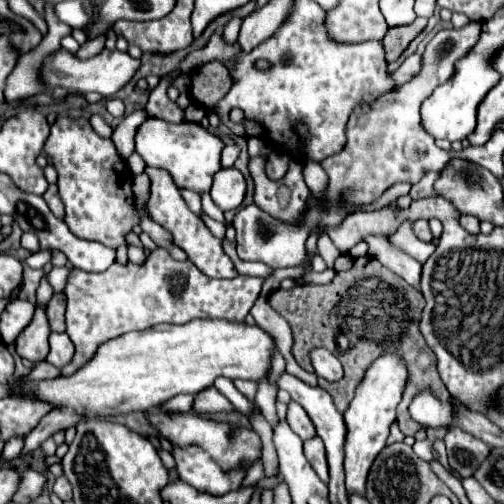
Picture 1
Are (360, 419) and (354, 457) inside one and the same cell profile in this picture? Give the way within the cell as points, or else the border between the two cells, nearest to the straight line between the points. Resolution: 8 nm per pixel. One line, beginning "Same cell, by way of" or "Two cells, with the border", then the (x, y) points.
Same cell, by way of (362, 435), (353, 456)

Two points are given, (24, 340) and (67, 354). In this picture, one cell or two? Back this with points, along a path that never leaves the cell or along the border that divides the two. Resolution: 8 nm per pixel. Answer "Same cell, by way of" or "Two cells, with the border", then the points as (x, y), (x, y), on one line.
Two cells, with the border (46, 360), (47, 354), (50, 350), (48, 339), (52, 332)

